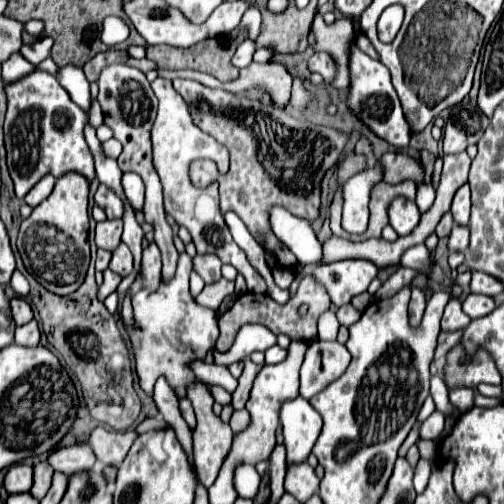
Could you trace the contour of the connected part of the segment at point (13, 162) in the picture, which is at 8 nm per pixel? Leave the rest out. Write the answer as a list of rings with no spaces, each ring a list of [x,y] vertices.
[[[33,71],[31,75],[5,85],[7,91],[7,117],[5,117],[5,147],[7,167],[15,183],[15,193],[23,199],[29,189],[47,173],[61,177],[63,173],[77,171],[89,181],[95,177],[93,155],[83,137],[85,123],[98,128],[103,124],[103,113],[97,100],[92,100],[87,113],[77,107],[69,93],[61,87],[55,75],[47,71]]]

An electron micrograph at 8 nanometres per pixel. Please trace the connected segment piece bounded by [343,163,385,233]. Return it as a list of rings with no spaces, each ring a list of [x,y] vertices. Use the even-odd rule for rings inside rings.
[[[377,163],[371,169],[365,169],[353,175],[343,187],[343,229],[349,233],[363,233],[367,229],[369,215],[369,197],[371,189],[383,181],[385,169]]]

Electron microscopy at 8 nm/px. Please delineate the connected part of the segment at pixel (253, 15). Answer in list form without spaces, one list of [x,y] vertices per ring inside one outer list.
[[[251,9],[247,11],[247,15],[243,15],[243,23],[241,27],[249,27],[249,35],[247,39],[257,39],[261,33],[261,11],[259,9]]]

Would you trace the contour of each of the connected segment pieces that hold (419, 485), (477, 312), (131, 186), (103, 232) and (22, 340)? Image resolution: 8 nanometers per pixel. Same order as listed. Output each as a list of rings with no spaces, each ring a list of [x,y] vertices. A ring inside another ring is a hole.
[[[419,459],[417,467],[415,467],[415,491],[417,493],[425,491],[427,483],[429,483],[429,477],[431,477],[431,461]]]
[[[471,293],[465,301],[463,301],[463,313],[467,313],[471,319],[479,319],[485,317],[487,313],[491,313],[495,309],[495,301],[489,295],[475,295]]]
[[[133,172],[124,173],[122,187],[134,211],[142,211],[145,200],[145,185],[141,177]]]
[[[121,219],[101,221],[101,223],[97,223],[95,243],[97,243],[99,249],[115,251],[117,245],[121,243],[121,233],[123,233],[123,221],[121,221]]]
[[[31,321],[23,327],[15,329],[15,343],[25,345],[25,347],[37,347],[41,341],[41,329],[37,321]]]

